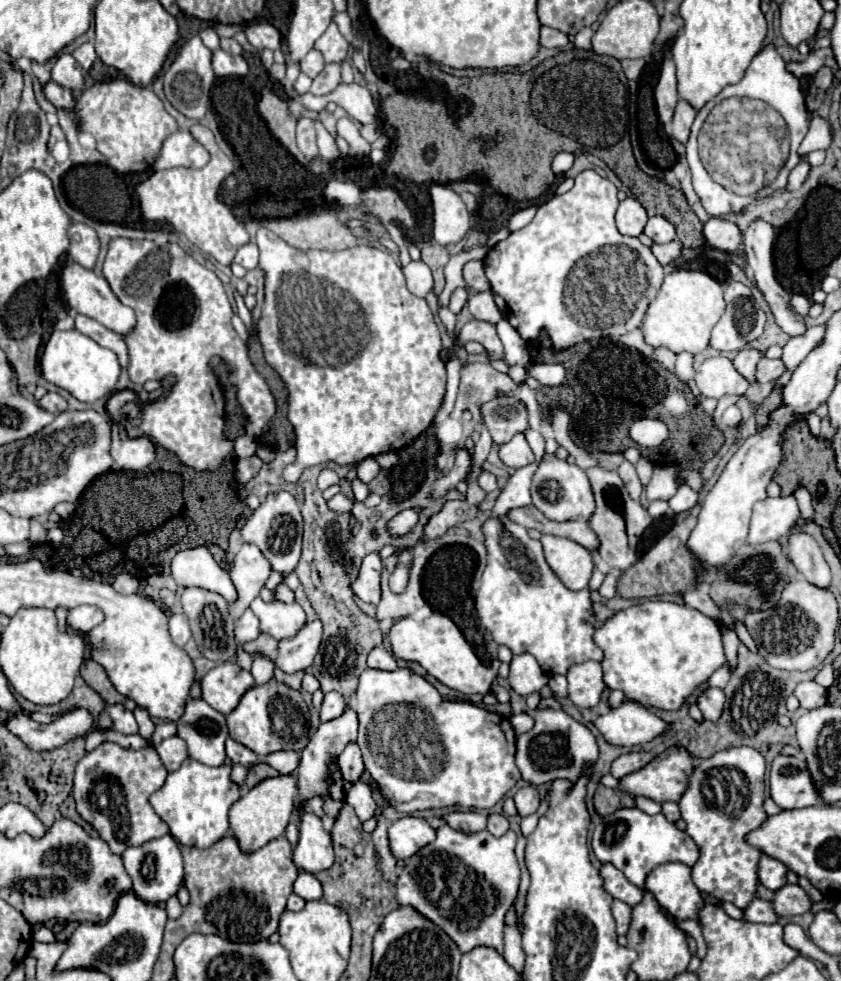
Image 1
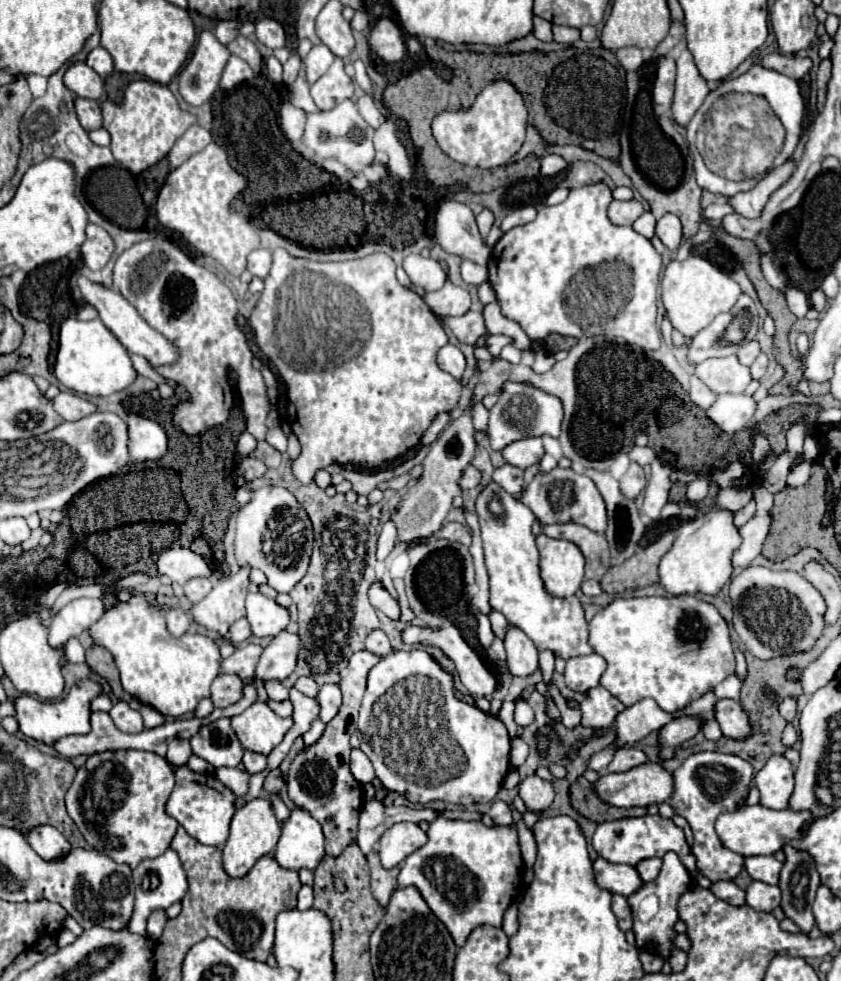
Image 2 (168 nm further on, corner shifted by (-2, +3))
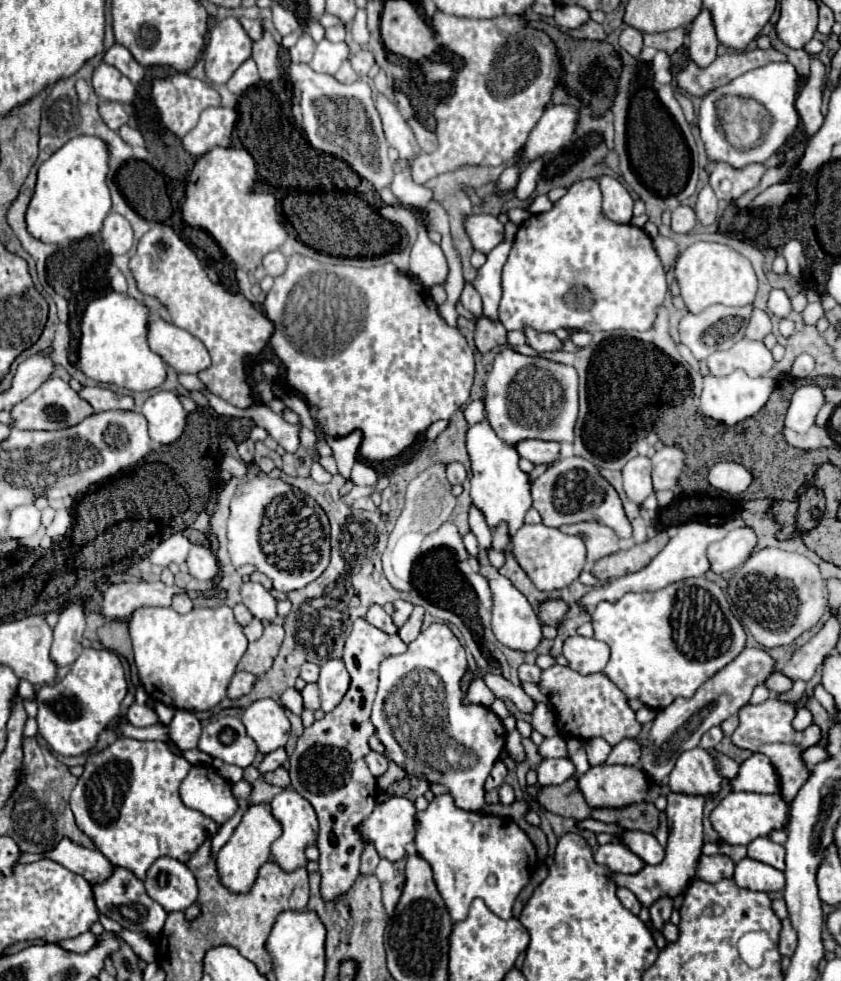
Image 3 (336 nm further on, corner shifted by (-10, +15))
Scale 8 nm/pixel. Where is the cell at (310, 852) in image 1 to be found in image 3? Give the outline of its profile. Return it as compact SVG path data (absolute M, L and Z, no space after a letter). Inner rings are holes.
M284 789L280 795L276 795L270 803L272 815L282 823L282 837L274 841L272 845L272 855L274 861L284 869L284 871L294 871L298 867L304 867L308 861L304 857L304 851L308 845L316 845L318 841L318 819L314 807L294 789Z

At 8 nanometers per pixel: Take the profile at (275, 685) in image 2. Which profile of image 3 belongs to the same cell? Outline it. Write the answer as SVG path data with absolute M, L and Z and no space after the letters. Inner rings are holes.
M294 687L286 689L280 699L282 699L282 705L284 705L286 709L290 709L292 713L296 713L296 715L302 713L304 707L302 707L302 697L300 697L300 691L298 691L298 689L294 689Z

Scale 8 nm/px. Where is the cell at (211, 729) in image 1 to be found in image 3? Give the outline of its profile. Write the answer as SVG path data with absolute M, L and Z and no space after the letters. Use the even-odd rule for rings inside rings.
M222 717L206 725L198 749L238 767L248 767L258 753L254 739L246 735L246 727L238 717Z

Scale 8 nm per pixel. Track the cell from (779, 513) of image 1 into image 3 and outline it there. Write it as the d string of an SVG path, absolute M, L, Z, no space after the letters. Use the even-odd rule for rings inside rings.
M744 525L744 527L734 527L728 531L728 535L710 545L708 553L710 553L710 561L714 561L714 573L722 575L724 571L732 571L736 567L740 567L750 553L754 551L758 539L752 527Z

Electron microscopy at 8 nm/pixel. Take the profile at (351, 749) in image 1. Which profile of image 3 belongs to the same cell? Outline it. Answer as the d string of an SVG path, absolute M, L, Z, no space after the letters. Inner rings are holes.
M370 751L370 753L366 755L366 763L368 763L368 769L370 769L370 773L372 773L374 777L380 777L380 775L386 771L386 767L388 767L386 757L380 755L380 753L376 753L376 751Z

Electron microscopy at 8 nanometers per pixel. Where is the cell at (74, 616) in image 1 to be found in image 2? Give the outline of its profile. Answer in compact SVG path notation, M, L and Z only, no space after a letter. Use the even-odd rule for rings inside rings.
M74 599L64 605L48 629L48 643L54 649L66 647L72 637L80 637L90 625L94 625L104 615L102 599Z

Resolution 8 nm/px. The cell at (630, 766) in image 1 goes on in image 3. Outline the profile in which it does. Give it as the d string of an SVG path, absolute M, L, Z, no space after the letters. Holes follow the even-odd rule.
M624 739L612 747L612 753L606 763L612 765L638 765L642 755L642 747L636 739Z

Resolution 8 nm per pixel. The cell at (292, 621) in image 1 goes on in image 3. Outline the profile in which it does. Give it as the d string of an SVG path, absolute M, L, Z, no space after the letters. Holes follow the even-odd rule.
M244 583L242 585L242 601L244 605L250 609L250 613L260 619L262 623L266 621L274 621L278 617L278 611L276 611L276 605L278 601L270 595L270 591L266 591L260 583Z

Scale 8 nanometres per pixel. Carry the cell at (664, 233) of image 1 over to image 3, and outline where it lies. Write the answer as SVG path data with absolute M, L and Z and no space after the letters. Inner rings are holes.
M678 205L672 211L672 231L674 233L690 233L696 227L696 213L686 205Z

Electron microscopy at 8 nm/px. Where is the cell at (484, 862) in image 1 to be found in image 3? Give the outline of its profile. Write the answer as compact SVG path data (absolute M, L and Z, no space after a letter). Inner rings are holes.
M438 795L426 811L418 813L414 845L416 853L432 867L434 881L452 921L464 921L476 897L484 899L488 909L498 917L510 919L514 899L530 881L538 863L532 841L512 819L464 811L450 795Z

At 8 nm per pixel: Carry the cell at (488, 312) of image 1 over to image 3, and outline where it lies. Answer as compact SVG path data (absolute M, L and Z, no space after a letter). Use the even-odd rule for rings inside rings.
M524 327L524 335L528 339L528 345L538 351L538 353L544 353L544 351L554 351L554 349L560 349L562 343L556 335L552 333L542 333L542 331L536 331L532 327Z

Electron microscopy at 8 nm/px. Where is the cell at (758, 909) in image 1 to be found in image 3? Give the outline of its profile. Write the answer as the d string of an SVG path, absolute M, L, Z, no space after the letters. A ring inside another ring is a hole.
M714 855L714 857L700 857L698 863L698 871L696 877L710 881L710 883L718 883L720 879L732 879L734 875L734 863L730 857L726 855Z

